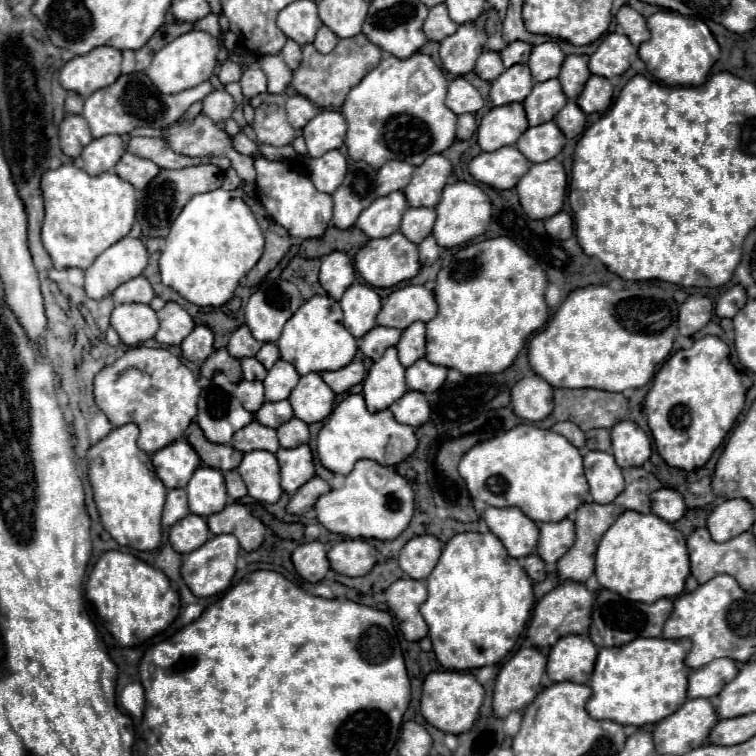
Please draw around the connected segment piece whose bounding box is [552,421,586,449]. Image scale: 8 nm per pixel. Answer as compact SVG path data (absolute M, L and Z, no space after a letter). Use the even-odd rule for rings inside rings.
M572 421L556 423L552 429L554 429L556 433L560 433L560 435L564 435L564 437L566 437L574 447L578 447L578 449L582 449L584 443L586 443L586 437L584 437L582 429L578 429L578 425L574 425Z

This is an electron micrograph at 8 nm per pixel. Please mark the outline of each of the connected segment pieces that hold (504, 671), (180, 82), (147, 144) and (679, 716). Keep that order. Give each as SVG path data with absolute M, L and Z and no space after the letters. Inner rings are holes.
M520 647L518 653L502 665L494 687L494 713L498 717L524 709L538 695L546 661L548 657L542 649Z
M192 29L190 33L184 33L182 37L176 37L172 43L168 43L166 47L162 47L154 57L152 63L146 69L146 75L150 77L150 81L154 81L154 87L160 93L180 93L184 89L196 87L202 81L210 79L210 75L216 69L216 57L220 51L220 43L214 35L206 33L206 31L196 31Z
M130 137L126 141L126 151L150 159L162 169L182 169L182 167L198 165L200 161L210 161L210 159L194 159L194 157L178 155L168 147L164 139L158 137Z
M688 699L676 713L654 727L654 743L660 755L684 755L704 745L712 727L718 723L712 701Z

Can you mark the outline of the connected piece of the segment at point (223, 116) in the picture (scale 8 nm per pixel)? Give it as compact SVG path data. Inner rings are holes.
M214 91L204 99L204 113L216 123L230 119L234 109L236 109L236 101L226 91Z

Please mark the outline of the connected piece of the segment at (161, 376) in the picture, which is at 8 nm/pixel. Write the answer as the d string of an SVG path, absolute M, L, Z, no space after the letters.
M134 347L94 377L94 399L98 409L114 427L136 423L140 429L137 444L146 453L178 441L196 417L200 387L192 371L166 349Z

